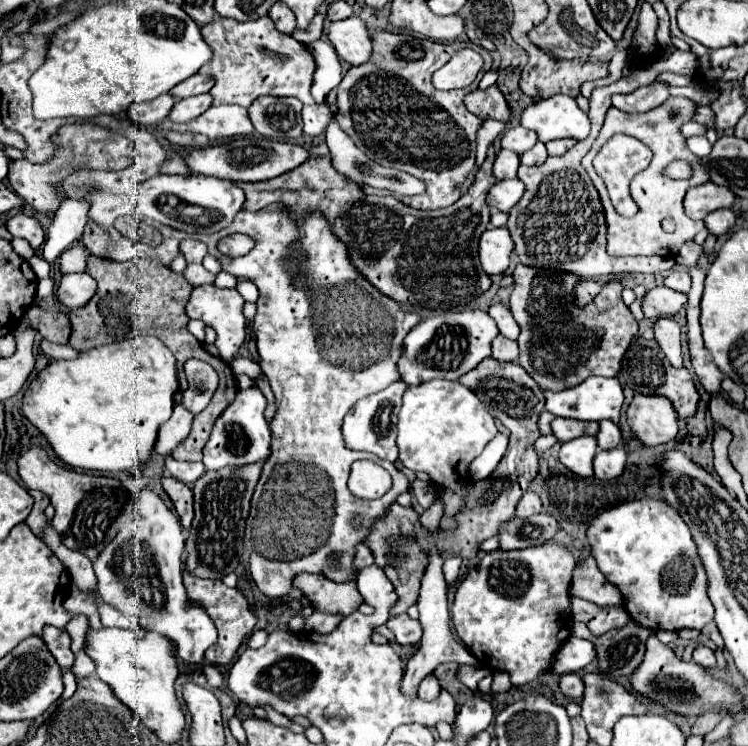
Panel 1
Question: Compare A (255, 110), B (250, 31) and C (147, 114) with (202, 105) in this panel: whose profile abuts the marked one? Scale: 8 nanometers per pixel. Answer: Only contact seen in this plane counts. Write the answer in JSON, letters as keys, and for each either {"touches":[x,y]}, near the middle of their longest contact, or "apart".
{"A":"apart","B":{"touches":[211,98]},"C":{"touches":[170,109]}}

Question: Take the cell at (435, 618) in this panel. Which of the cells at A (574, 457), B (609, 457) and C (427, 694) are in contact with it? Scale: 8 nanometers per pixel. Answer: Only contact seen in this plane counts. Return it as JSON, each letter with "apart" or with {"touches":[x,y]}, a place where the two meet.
{"A":"apart","B":"apart","C":{"touches":[420,681]}}

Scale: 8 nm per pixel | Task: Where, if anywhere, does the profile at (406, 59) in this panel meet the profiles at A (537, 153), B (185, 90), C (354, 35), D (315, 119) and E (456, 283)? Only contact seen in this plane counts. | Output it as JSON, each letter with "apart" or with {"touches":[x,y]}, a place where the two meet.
{"A":"apart","B":"apart","C":{"touches":[370,55]},"D":{"touches":[329,108]},"E":{"touches":[429,209]}}

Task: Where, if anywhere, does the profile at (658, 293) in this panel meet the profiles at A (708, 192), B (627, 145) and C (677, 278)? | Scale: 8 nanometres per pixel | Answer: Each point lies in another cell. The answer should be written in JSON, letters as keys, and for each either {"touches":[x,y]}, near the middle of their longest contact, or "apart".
{"A":"apart","B":"apart","C":{"touches":[675,290]}}

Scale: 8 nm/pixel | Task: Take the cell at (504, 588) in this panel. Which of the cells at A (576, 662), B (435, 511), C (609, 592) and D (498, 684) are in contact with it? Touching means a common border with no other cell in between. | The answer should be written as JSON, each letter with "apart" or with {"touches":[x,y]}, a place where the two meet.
{"A":{"touches":[557,653]},"B":"apart","C":{"touches":[571,580]},"D":{"touches":[508,676]}}

